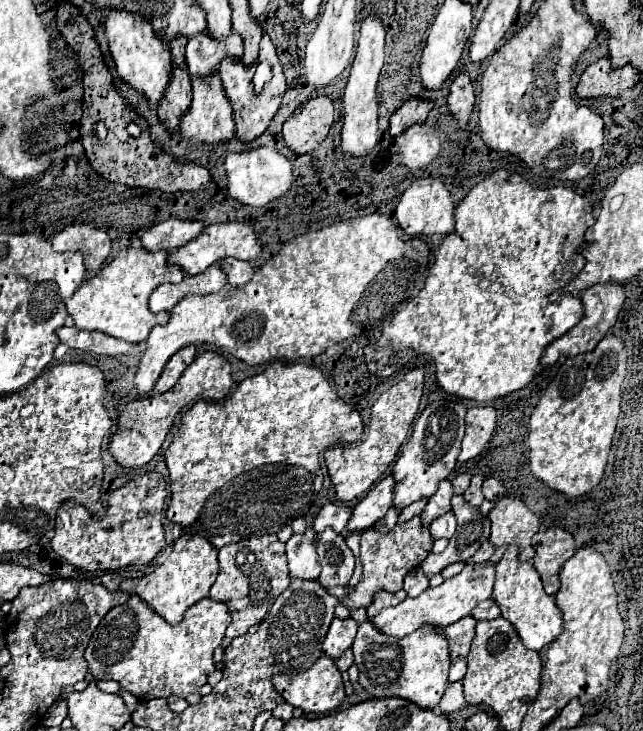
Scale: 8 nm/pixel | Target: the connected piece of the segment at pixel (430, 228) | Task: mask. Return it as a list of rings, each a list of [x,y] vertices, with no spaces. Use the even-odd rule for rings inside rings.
[[[427,177],[427,179],[415,179],[411,187],[405,189],[401,195],[397,209],[395,209],[395,221],[397,225],[409,235],[409,237],[425,237],[425,235],[449,235],[455,227],[453,219],[455,205],[449,197],[449,191],[439,179]]]

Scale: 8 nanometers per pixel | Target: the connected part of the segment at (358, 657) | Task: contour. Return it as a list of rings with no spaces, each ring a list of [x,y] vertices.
[[[371,621],[359,625],[353,643],[355,665],[359,667],[361,687],[375,699],[401,697],[419,705],[421,709],[435,709],[447,689],[449,673],[449,647],[441,629],[421,627],[405,637],[383,635]]]

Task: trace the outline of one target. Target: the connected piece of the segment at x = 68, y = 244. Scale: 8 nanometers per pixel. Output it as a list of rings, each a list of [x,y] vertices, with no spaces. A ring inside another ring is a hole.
[[[69,225],[51,237],[51,245],[55,251],[81,251],[89,271],[101,269],[111,251],[109,235],[91,225]]]

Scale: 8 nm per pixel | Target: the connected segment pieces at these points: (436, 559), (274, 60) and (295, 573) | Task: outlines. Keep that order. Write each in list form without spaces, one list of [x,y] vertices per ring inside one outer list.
[[[463,497],[451,499],[453,513],[457,515],[457,533],[449,539],[447,549],[441,555],[431,555],[421,563],[421,569],[427,577],[441,573],[447,565],[455,561],[467,561],[483,541],[489,539],[489,519],[481,517],[477,507],[471,507]]]
[[[263,35],[261,39],[261,53],[259,53],[259,59],[257,61],[269,61],[273,65],[273,81],[265,85],[265,89],[261,91],[261,95],[255,95],[253,91],[253,73],[255,73],[255,65],[251,67],[245,67],[243,63],[237,63],[233,59],[223,59],[221,67],[219,67],[219,77],[223,81],[223,89],[225,89],[225,95],[233,107],[233,113],[235,113],[235,137],[241,141],[241,143],[251,143],[253,139],[257,139],[271,123],[271,119],[275,117],[275,113],[279,111],[279,105],[281,105],[281,97],[287,89],[285,85],[285,77],[283,77],[283,69],[281,69],[281,63],[279,63],[279,57],[277,57],[277,51],[275,51],[275,45],[271,43],[269,35]]]
[[[293,535],[287,541],[287,559],[289,559],[289,573],[293,579],[317,579],[321,573],[321,565],[317,559],[315,539],[307,535]]]

